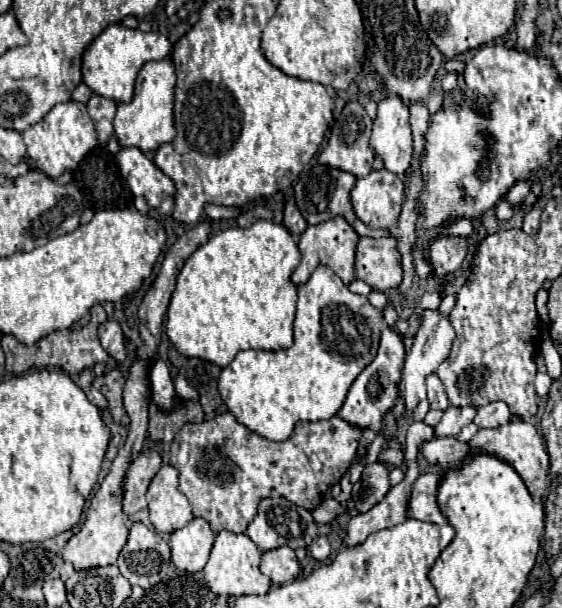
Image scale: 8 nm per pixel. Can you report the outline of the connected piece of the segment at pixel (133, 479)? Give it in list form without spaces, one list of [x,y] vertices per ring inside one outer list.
[[[153,449],[141,451],[141,455],[129,465],[123,483],[123,513],[133,515],[147,507],[145,493],[153,475],[161,469],[161,455]]]

